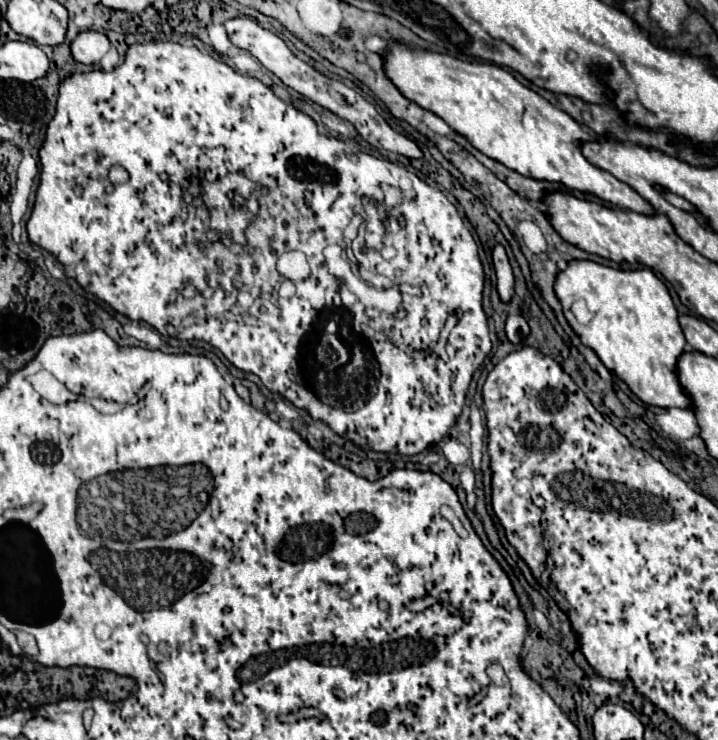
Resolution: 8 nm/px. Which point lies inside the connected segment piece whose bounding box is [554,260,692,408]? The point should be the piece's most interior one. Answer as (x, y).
(635, 332)

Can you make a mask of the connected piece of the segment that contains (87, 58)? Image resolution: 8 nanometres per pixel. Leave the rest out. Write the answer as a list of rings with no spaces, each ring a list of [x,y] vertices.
[[[80,32],[72,42],[72,54],[82,64],[98,64],[100,58],[110,50],[110,40],[100,32]]]

